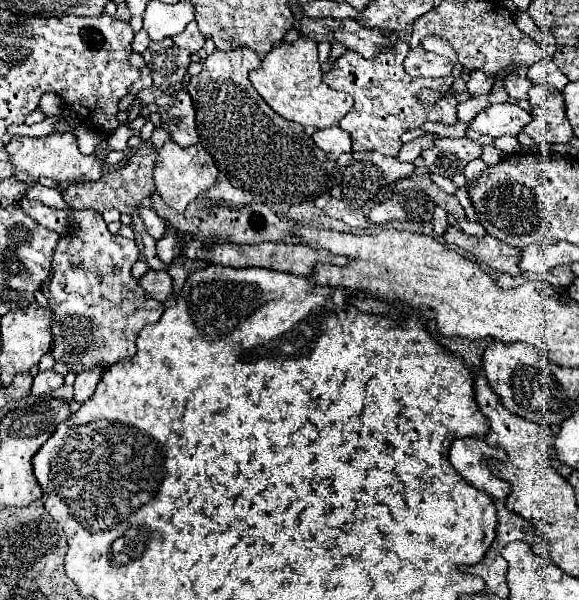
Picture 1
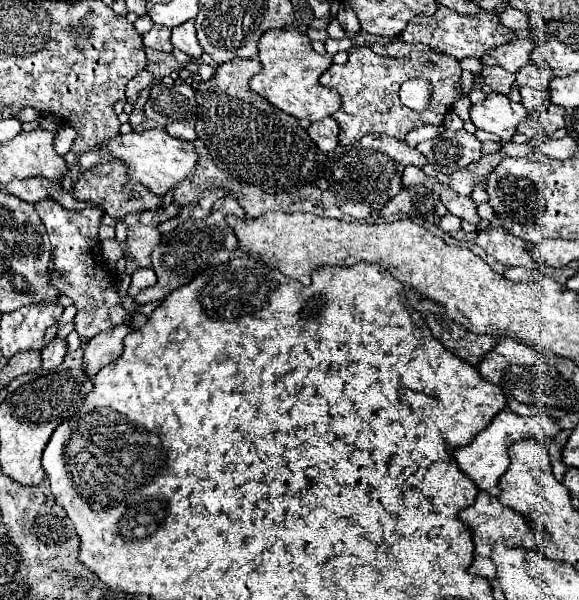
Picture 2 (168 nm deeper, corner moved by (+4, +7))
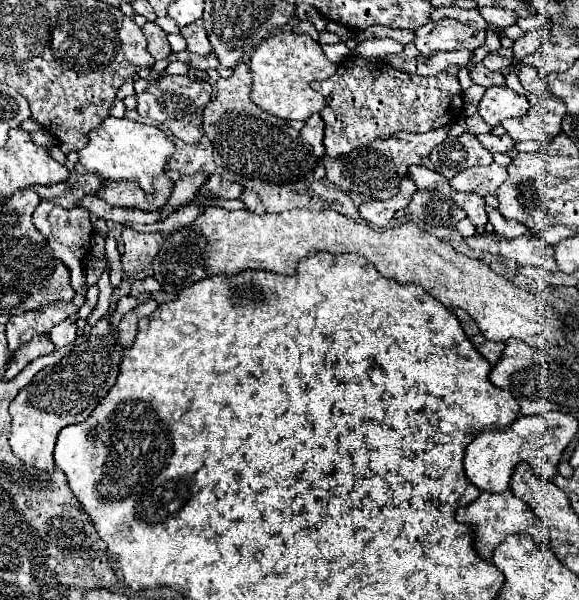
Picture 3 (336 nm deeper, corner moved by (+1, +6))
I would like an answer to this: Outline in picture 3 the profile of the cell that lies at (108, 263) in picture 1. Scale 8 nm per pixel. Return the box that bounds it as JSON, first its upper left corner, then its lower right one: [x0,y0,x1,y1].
[33,202,93,296]

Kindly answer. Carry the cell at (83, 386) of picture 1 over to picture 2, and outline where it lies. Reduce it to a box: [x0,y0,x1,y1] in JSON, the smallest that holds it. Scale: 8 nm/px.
[84,323,130,377]

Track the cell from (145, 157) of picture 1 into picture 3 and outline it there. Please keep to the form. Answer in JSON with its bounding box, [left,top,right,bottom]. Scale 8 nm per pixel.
[97,176,173,212]

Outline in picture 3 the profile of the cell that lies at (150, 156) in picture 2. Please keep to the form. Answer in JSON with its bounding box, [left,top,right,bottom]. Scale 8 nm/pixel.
[79,116,175,192]

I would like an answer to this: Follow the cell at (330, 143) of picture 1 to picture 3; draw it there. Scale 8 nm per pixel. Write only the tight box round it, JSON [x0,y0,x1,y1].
[301,114,325,156]

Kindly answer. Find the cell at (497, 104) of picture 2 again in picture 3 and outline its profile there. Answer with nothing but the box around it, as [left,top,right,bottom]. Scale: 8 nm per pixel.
[479,86,529,126]

